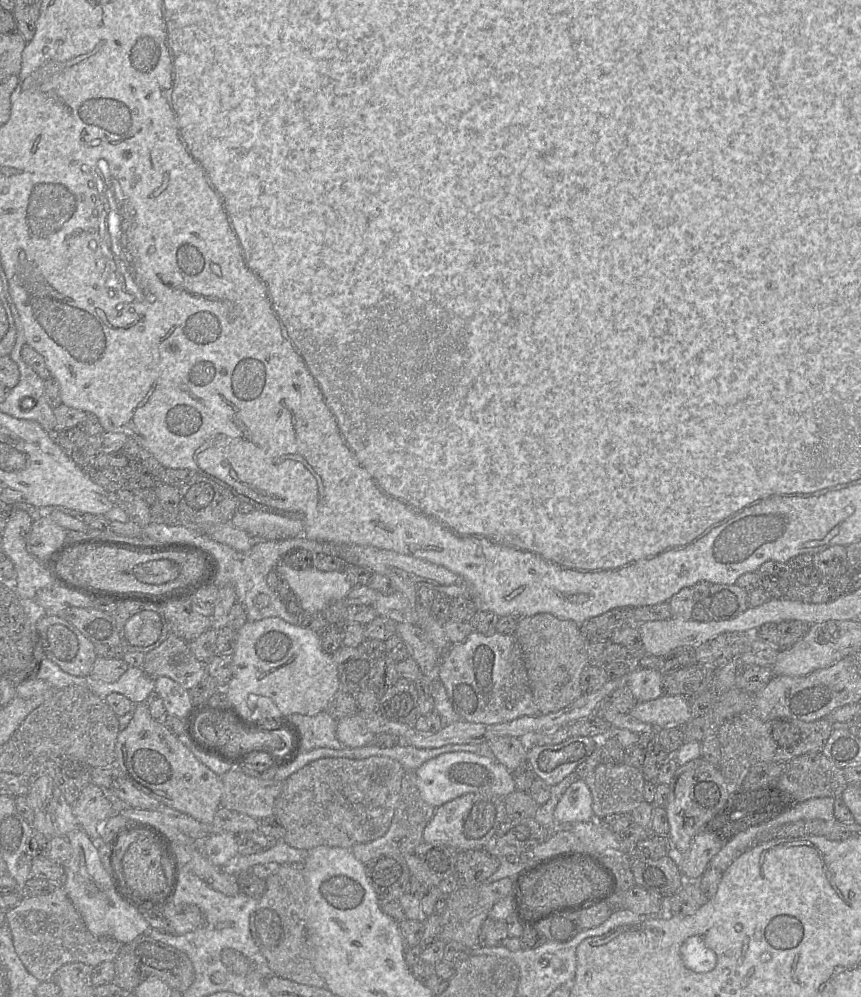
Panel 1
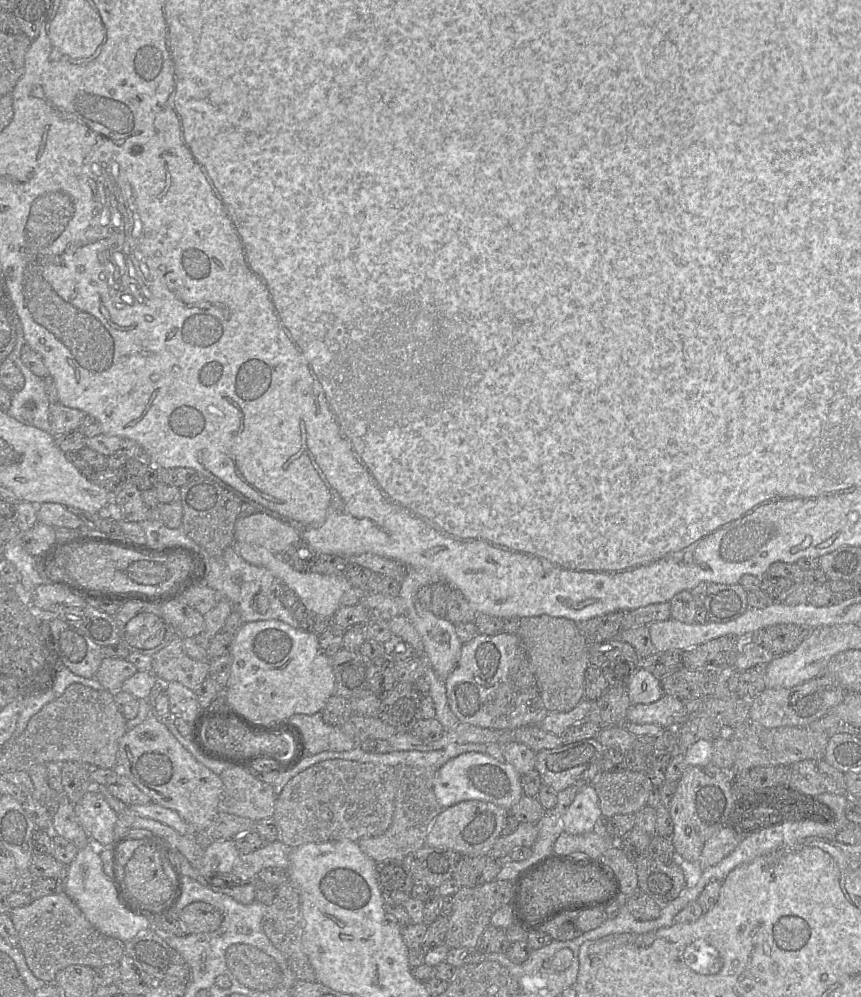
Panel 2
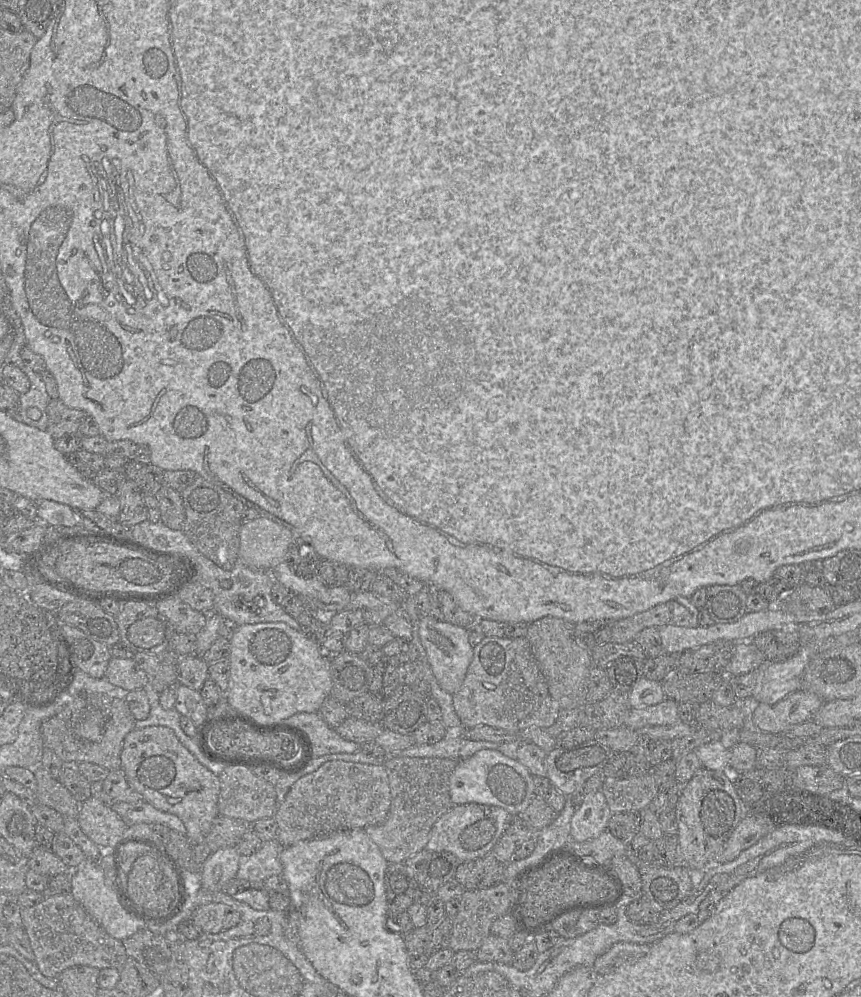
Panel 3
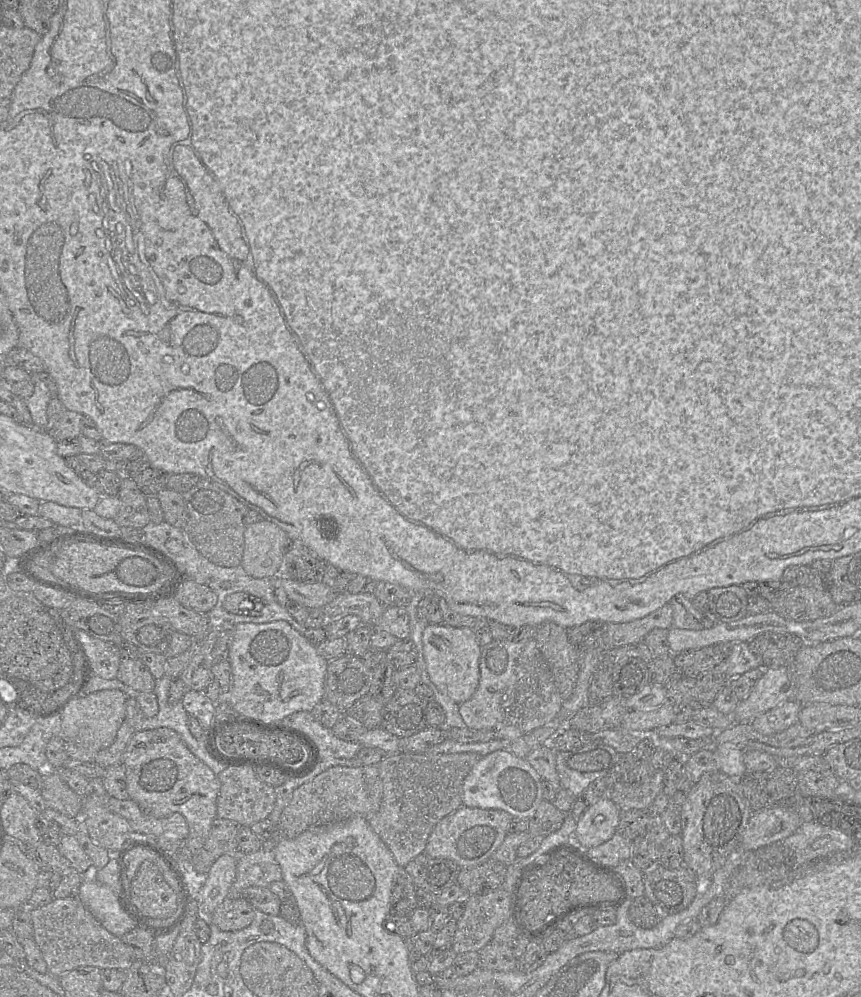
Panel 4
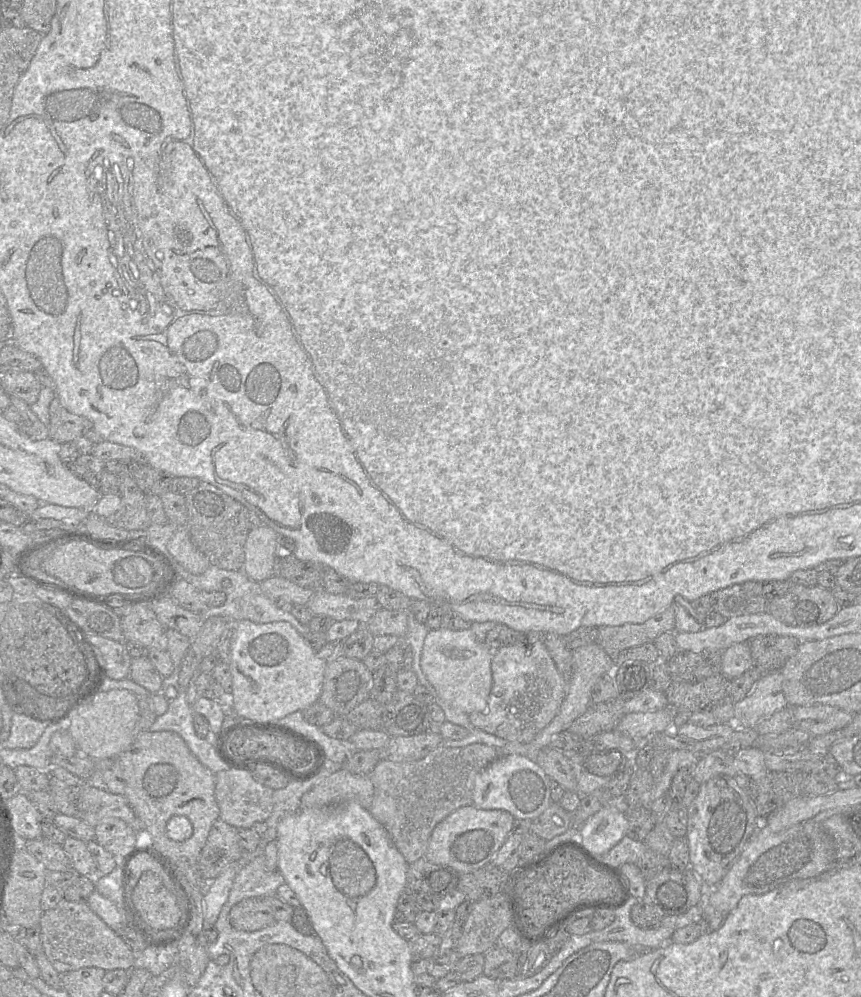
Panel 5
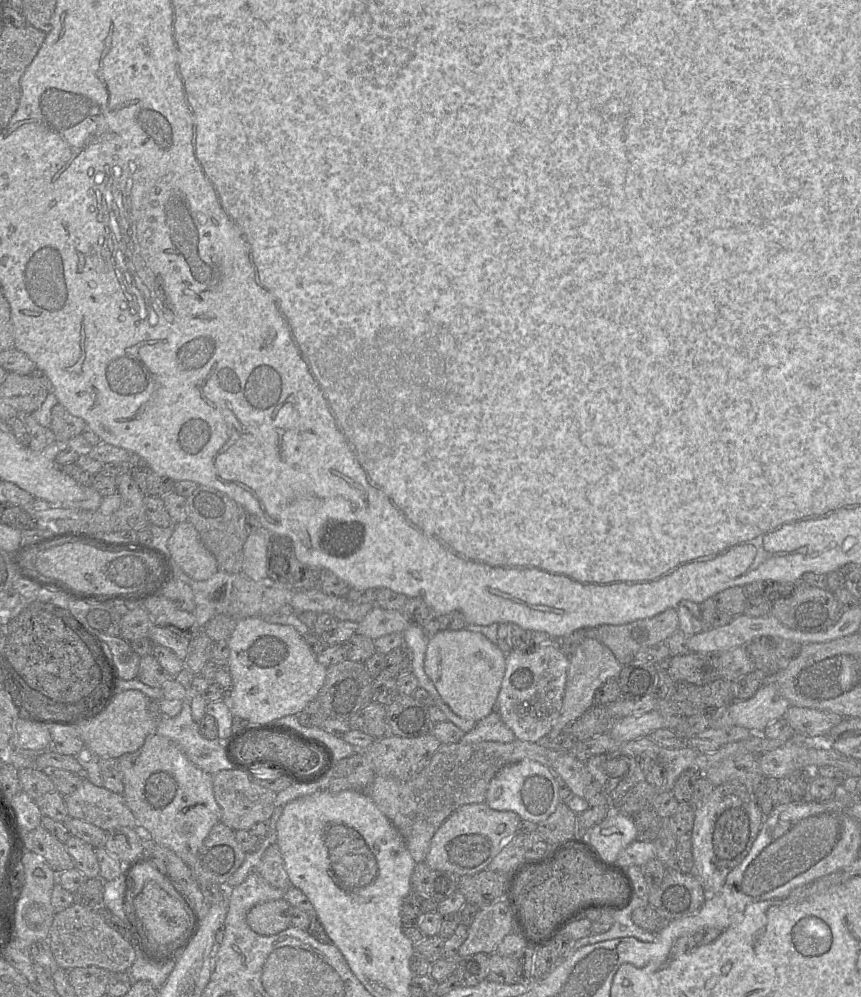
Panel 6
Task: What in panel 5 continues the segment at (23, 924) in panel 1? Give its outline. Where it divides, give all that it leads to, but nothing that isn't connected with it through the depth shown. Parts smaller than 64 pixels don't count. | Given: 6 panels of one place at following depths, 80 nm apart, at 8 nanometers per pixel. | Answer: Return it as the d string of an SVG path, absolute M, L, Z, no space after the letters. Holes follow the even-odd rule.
M62 899L55 908L43 912L39 930L45 955L60 974L87 967L101 968L105 971L133 969L135 953L87 903Z

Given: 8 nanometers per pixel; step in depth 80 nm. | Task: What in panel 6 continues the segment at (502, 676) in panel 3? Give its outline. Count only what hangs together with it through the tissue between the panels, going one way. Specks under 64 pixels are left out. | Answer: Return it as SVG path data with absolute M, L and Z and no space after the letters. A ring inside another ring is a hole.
M557 640L540 645L535 650L513 649L506 653L505 674L494 711L498 711L516 739L539 743L549 734L562 708L569 657Z

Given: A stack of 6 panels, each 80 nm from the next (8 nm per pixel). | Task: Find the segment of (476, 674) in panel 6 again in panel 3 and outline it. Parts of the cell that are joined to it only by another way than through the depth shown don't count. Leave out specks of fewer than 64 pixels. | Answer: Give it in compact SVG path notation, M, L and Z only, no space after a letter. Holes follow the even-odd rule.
M421 615L419 636L438 684L446 692L455 694L460 689L473 659L474 646L469 641L467 629L444 620L435 619L430 615Z

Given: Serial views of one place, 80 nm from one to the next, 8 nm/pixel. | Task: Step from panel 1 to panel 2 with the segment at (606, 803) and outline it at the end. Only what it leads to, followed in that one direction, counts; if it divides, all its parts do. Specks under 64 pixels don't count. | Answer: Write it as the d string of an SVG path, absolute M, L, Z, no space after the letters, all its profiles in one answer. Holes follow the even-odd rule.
M628 769L603 772L591 785L598 796L602 818L635 814L647 806L649 793L654 788L644 772Z

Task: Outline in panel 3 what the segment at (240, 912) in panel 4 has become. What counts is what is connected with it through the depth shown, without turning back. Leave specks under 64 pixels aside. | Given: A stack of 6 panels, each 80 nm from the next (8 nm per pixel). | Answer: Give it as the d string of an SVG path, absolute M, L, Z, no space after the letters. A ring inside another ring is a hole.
M207 903L195 908L190 920L200 934L217 934L236 926L240 914L224 903Z

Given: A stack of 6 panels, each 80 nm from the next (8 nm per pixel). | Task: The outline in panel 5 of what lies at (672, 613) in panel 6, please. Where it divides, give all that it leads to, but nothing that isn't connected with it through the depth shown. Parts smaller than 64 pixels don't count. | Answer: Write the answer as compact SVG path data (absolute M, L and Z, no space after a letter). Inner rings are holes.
M673 605L643 623L597 627L597 643L613 659L628 648L652 642L664 632L675 632Z

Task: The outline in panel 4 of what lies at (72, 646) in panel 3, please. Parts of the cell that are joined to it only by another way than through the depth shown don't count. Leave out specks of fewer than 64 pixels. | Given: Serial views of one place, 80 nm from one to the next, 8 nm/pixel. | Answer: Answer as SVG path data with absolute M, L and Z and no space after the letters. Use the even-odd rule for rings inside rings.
M74 629L74 637L79 642L87 662L87 675L116 679L122 660L117 644L92 637L81 629Z

